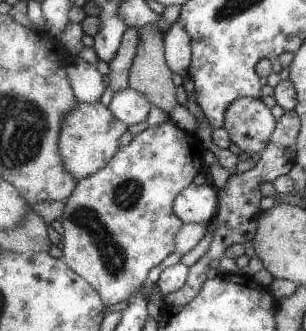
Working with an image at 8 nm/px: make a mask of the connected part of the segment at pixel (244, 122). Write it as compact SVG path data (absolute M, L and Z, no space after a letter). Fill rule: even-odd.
M240 97L228 104L222 127L226 129L232 144L251 155L266 148L274 124L278 123L259 98Z

